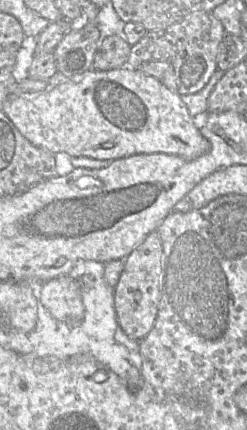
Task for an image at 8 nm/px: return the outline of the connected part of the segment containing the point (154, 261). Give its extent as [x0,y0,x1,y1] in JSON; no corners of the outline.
[115,232,163,341]

